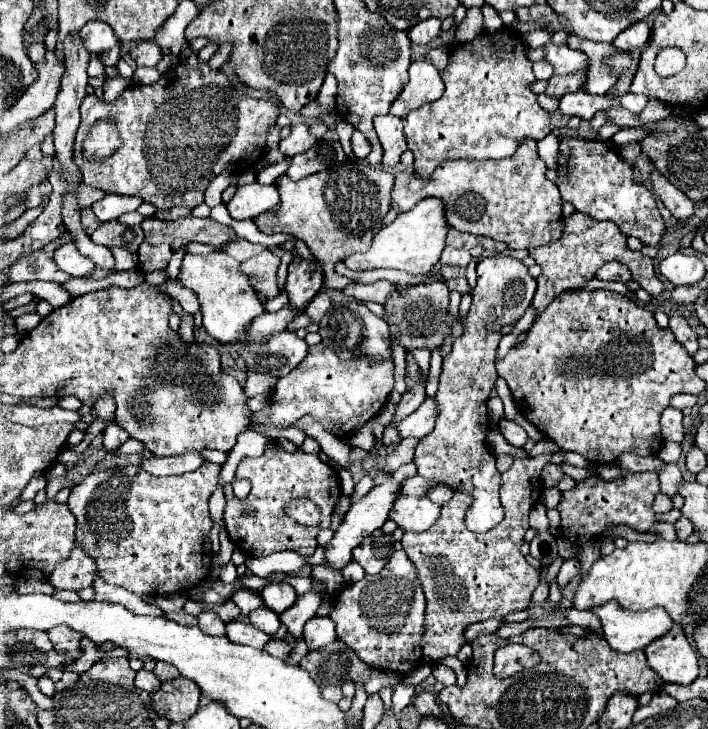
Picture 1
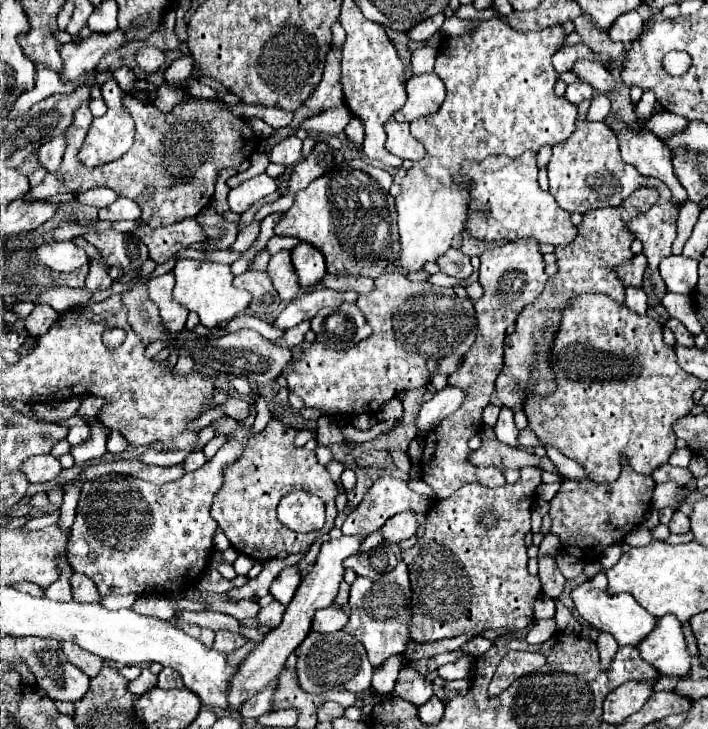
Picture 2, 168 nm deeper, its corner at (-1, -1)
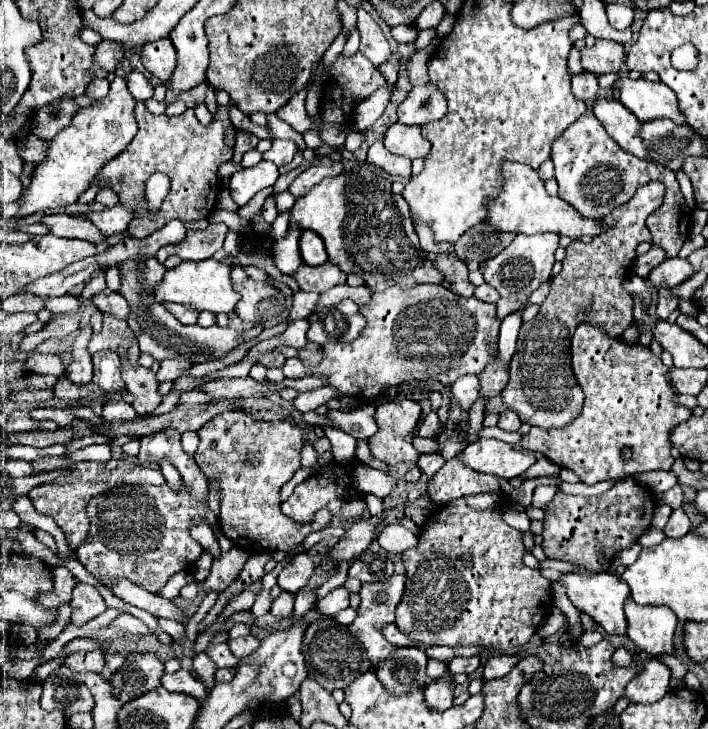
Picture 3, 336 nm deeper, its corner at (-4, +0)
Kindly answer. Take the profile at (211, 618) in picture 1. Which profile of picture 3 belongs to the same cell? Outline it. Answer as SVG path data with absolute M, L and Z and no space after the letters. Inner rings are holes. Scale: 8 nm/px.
M243 636L243 638L235 638L235 640L229 640L229 648L235 656L243 658L243 656L249 656L251 652L255 652L255 648L259 648L259 638L255 636Z

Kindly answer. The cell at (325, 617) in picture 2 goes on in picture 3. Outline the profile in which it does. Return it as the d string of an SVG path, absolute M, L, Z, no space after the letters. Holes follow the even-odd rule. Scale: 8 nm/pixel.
M339 586L335 590L331 590L323 600L319 600L317 604L317 610L327 616L327 618L333 618L339 610L345 610L349 608L349 590L345 586Z

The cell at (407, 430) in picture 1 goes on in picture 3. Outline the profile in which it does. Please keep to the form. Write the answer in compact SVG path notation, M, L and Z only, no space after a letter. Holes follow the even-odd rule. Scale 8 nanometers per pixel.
M467 374L467 376L461 376L453 386L453 396L455 400L461 404L463 410L469 410L471 404L479 398L479 376L477 374Z

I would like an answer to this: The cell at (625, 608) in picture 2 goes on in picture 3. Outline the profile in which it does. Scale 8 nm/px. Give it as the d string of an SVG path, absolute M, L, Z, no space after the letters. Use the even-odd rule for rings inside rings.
M577 570L577 572L567 572L559 578L559 582L565 586L565 592L569 596L569 600L573 602L573 606L579 612L589 614L607 634L625 634L627 632L627 618L623 612L623 604L629 598L629 588L627 584L611 574L611 572L589 572L589 570Z

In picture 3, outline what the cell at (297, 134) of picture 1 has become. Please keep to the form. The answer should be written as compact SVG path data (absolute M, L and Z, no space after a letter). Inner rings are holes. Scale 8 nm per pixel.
M273 140L271 150L263 154L263 160L271 160L277 166L289 164L297 152L297 144L293 140Z

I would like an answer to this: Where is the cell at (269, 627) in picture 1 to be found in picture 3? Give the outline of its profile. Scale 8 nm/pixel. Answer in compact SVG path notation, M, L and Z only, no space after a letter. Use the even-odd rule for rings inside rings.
M281 592L281 596L277 600L273 600L271 614L277 618L289 618L293 614L293 602L295 602L295 594Z

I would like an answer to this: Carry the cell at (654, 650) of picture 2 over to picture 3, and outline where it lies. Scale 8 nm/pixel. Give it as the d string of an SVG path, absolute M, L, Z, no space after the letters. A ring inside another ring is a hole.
M631 598L625 600L627 636L635 646L651 656L673 654L673 634L677 618L669 608L643 608Z

